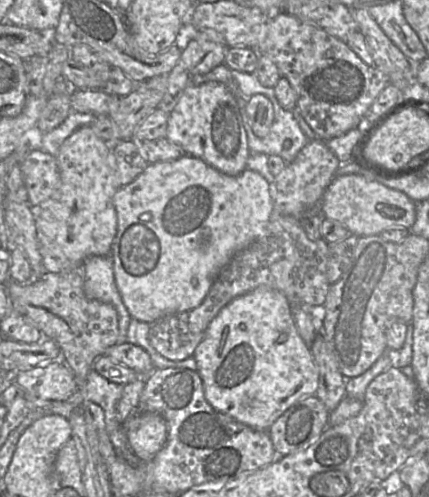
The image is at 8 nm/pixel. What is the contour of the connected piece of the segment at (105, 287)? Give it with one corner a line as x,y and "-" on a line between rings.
109,256
88,257
82,263
81,273
85,295
90,299
110,304
115,308
119,329
117,342
125,342
132,317
117,289
111,258

